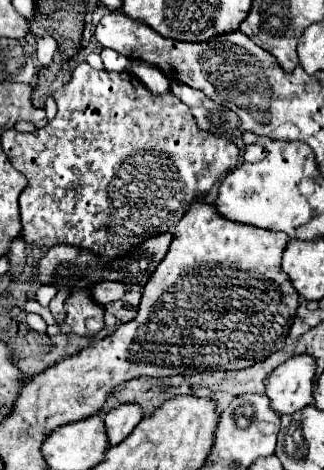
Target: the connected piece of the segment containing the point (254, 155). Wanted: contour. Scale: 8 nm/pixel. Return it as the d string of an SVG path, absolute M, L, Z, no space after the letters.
M253 143L245 147L245 153L243 153L245 161L261 161L265 157L267 157L267 149L261 143Z

